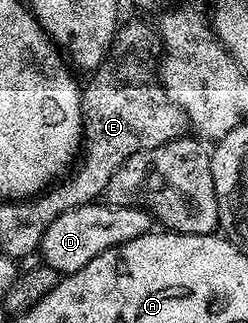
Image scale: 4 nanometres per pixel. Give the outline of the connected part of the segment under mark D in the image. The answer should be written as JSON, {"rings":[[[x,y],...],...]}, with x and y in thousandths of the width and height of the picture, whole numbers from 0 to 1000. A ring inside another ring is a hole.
{"rings":[[[431,622],[351,628],[315,647],[282,647],[282,659],[250,659],[185,709],[153,768],[153,789],[173,824],[218,833],[246,854],[294,851],[331,833],[395,783],[427,783],[448,765],[492,759],[508,746],[540,746],[540,734],[573,734],[617,712],[621,681],[597,656],[552,641],[480,641]]]}

